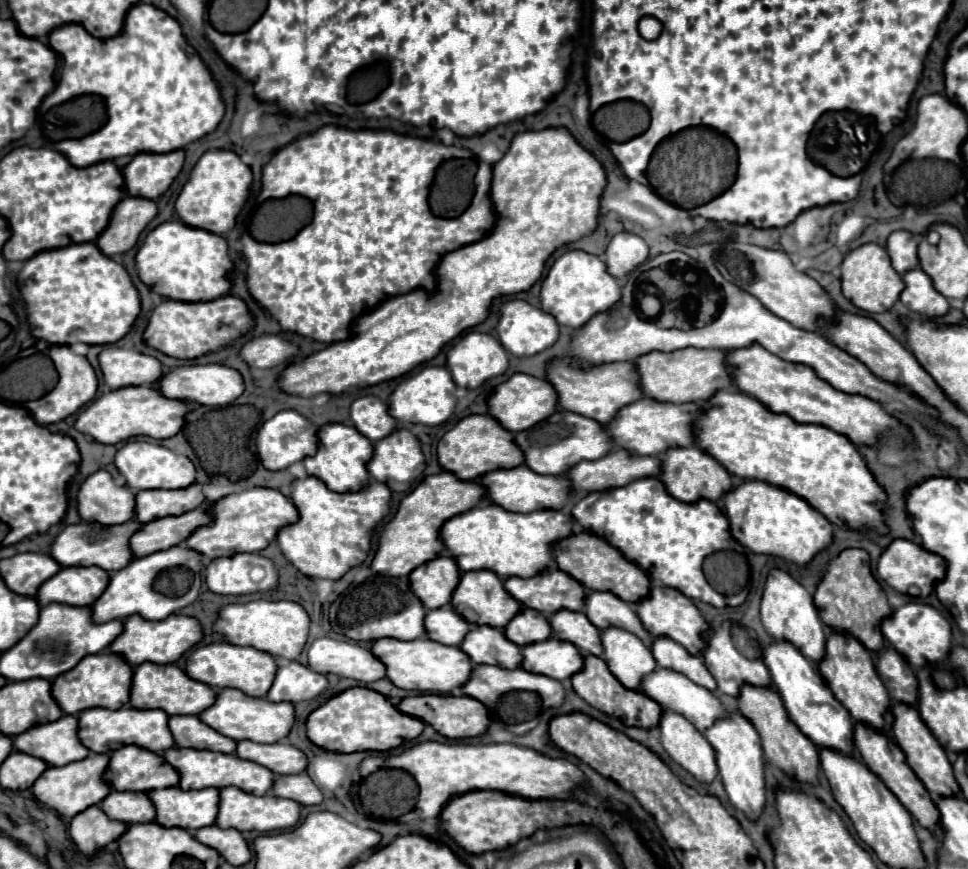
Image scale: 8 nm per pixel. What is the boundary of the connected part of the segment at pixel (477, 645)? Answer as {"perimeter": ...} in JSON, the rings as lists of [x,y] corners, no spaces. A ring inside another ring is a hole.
{"perimeter":[[[487,625],[475,627],[467,633],[461,649],[477,665],[501,665],[505,669],[517,669],[521,665],[521,647],[509,641],[503,629]]]}

